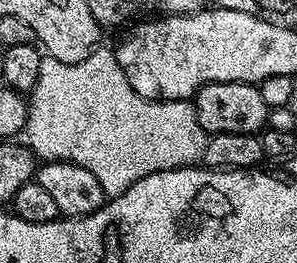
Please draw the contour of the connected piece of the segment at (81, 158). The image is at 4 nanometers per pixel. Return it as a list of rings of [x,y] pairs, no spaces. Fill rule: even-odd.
[[[98,48],[92,50],[86,58],[78,62],[60,62],[48,56],[42,57],[39,64],[39,80],[31,91],[28,103],[29,115],[25,121],[23,138],[34,155],[45,162],[73,162],[79,168],[87,168],[87,172],[91,172],[91,176],[95,176],[95,180],[99,180],[99,184],[103,184],[103,192],[106,196],[122,194],[124,190],[131,188],[131,184],[135,180],[143,180],[143,176],[151,176],[151,172],[163,172],[164,170],[174,170],[180,166],[191,166],[200,163],[205,156],[207,135],[199,124],[196,109],[188,101],[162,102],[139,96],[139,92],[135,92],[135,88],[131,88],[127,76],[123,76],[123,68],[119,68],[119,60],[112,49]]]

